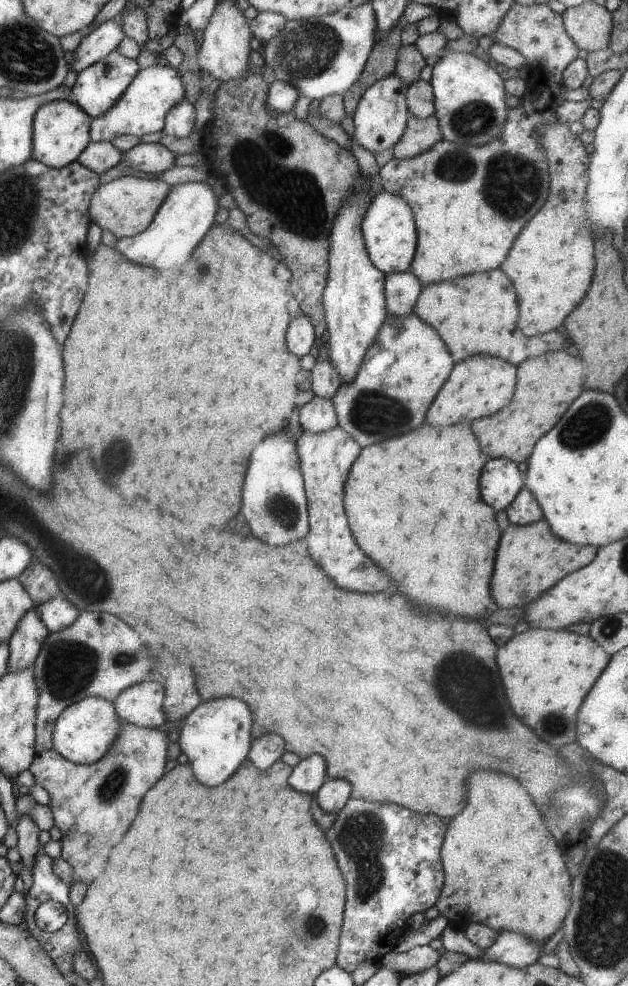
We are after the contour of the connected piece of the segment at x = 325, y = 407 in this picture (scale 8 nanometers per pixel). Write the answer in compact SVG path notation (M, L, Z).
M314 395L309 402L298 407L298 422L303 430L316 433L338 424L336 412L329 399Z

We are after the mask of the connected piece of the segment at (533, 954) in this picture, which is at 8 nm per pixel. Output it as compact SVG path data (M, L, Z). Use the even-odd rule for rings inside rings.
M501 931L495 942L488 946L479 958L524 967L532 965L539 958L544 944L545 942L534 941L520 932Z

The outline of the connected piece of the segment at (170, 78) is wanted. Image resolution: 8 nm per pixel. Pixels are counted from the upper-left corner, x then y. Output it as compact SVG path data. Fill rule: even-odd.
M155 65L139 69L113 106L90 121L87 133L90 140L95 142L110 141L121 135L140 137L143 134L157 132L163 128L166 112L181 99L185 99L184 88L179 73L173 67Z

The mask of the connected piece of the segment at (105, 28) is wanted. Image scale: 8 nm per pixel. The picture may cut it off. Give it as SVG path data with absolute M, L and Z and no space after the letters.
M116 19L105 21L80 40L78 47L72 52L73 60L67 65L68 71L78 73L97 62L102 56L115 50L123 38L125 36Z

